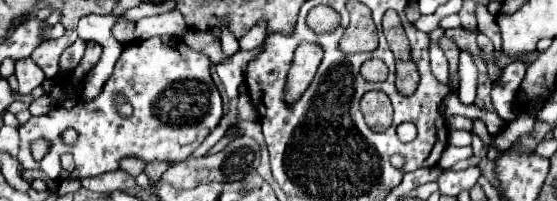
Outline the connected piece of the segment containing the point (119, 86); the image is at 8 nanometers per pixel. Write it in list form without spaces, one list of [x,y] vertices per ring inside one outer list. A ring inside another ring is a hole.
[[[160,36],[144,42],[128,44],[114,68],[114,74],[102,88],[102,94],[90,102],[78,100],[72,110],[54,108],[46,116],[32,116],[18,128],[20,152],[18,160],[24,170],[42,170],[50,180],[66,180],[72,174],[62,170],[60,156],[72,150],[76,160],[76,178],[98,176],[118,170],[118,164],[126,156],[142,158],[144,162],[186,160],[200,142],[218,126],[222,116],[222,100],[210,78],[210,60],[188,48],[180,38],[176,46],[164,44]],[[116,96],[124,96],[134,106],[134,114],[124,118],[116,110]],[[74,128],[78,140],[68,146],[62,142],[62,132]],[[38,138],[50,140],[52,148],[44,160],[36,162],[30,152],[30,144]]]

